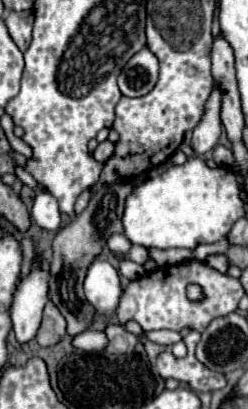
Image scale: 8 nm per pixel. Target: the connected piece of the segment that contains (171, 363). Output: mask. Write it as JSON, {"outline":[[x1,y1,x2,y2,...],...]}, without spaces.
{"outline":[[189,330,183,336,183,342,187,344,187,356,175,358,171,352,161,352,157,356,157,372,167,380,175,378,179,382,189,384,195,392,213,392,225,386,225,376,219,372,211,372,205,364,201,364,195,358,195,346,201,338,201,332]]}

